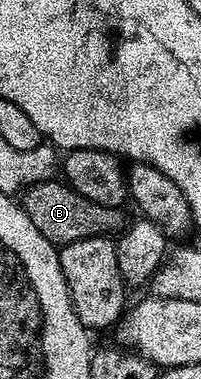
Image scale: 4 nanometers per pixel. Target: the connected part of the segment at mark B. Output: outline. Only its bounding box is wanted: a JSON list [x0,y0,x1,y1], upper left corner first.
[20,179,124,247]

